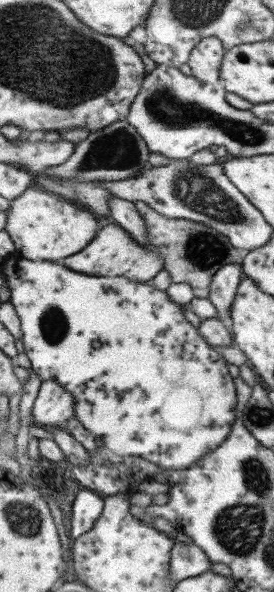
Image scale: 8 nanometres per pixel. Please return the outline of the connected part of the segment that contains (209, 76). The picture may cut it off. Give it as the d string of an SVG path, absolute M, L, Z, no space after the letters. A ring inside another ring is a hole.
M205 37L192 50L188 64L192 75L201 82L217 83L221 80L221 67L226 53L224 43L219 37Z

